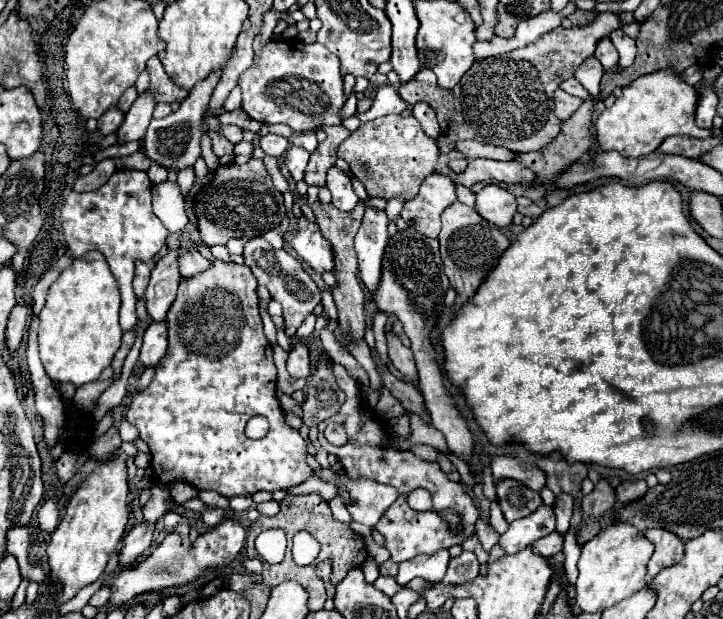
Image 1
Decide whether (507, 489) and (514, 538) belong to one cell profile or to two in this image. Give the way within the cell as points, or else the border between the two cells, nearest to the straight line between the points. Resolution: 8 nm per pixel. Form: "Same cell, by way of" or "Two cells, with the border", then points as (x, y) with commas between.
Two cells, with the border (509, 523), (515, 522), (520, 518), (525, 518), (526, 516), (533, 514), (543, 503)

